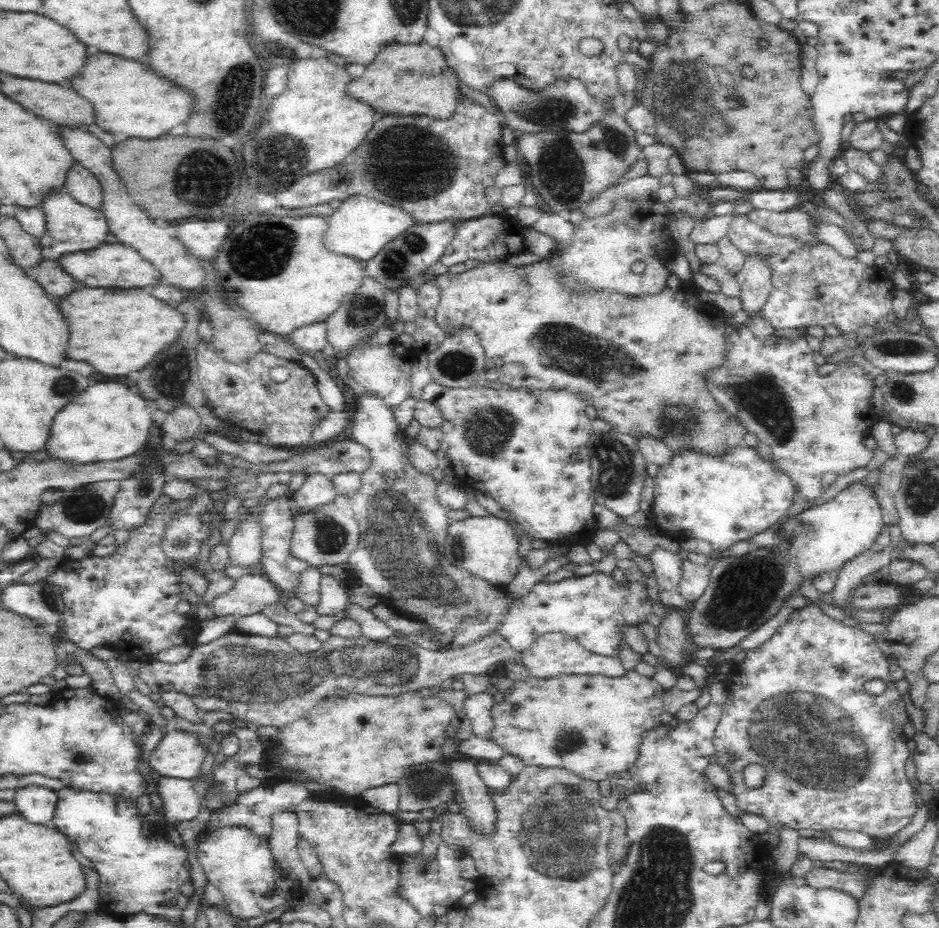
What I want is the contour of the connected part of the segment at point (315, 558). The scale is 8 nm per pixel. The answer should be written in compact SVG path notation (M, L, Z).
M338 493L330 504L314 506L308 512L298 512L294 506L293 533L289 551L292 556L306 561L314 567L318 565L338 565L348 563L349 556L359 541L359 528L349 502L349 498Z

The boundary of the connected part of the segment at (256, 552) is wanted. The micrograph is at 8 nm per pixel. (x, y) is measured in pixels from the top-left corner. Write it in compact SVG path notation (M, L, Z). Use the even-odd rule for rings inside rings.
M246 520L234 532L228 542L231 566L250 570L261 565L261 542L259 526L255 520Z

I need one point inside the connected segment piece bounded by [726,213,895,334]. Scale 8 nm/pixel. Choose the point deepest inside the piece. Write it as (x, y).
(812, 285)

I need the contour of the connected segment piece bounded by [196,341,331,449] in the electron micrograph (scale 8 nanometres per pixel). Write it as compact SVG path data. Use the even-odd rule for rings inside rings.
M201 341L196 353L199 359L200 386L212 412L222 418L224 423L239 430L267 436L268 446L274 449L309 444L312 424L318 417L331 411L321 398L312 372L304 365L278 359L263 350L244 365L230 365L216 356L211 344L212 341ZM277 366L283 366L290 373L286 382L278 383L270 377L270 371Z

